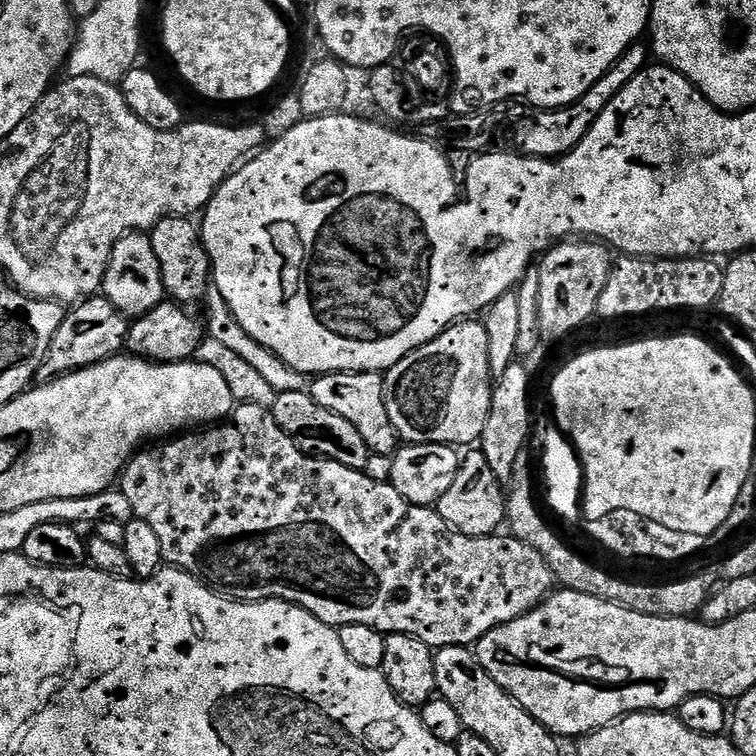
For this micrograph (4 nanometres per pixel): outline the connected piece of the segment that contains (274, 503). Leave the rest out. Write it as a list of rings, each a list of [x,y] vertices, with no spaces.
[[[237,403],[227,420],[203,430],[192,430],[187,434],[168,438],[159,446],[148,446],[137,451],[128,461],[119,481],[119,491],[126,494],[132,507],[132,515],[142,522],[150,522],[150,526],[162,545],[164,564],[173,568],[181,568],[189,572],[196,580],[214,592],[228,597],[229,600],[285,600],[305,608],[314,618],[332,625],[339,630],[343,624],[358,626],[374,626],[380,632],[391,634],[410,634],[433,648],[458,648],[475,645],[490,630],[503,624],[514,622],[514,618],[526,615],[531,608],[547,600],[554,588],[554,577],[550,566],[530,546],[511,534],[494,536],[467,536],[454,530],[436,513],[435,507],[423,504],[412,504],[398,494],[398,490],[390,482],[374,482],[368,477],[367,471],[342,466],[342,462],[322,460],[318,456],[309,456],[302,451],[291,438],[278,426],[271,411],[262,406]]]

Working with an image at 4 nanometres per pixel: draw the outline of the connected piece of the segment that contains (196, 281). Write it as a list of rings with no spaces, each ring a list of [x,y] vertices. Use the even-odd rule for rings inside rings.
[[[167,216],[162,218],[150,230],[154,255],[158,257],[158,266],[162,266],[165,293],[181,306],[192,306],[210,292],[212,280],[212,262],[204,239],[200,236],[199,227],[186,216]]]

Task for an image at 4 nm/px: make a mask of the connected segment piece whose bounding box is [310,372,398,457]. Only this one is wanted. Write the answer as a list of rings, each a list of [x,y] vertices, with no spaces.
[[[329,372],[315,377],[310,385],[313,398],[318,406],[326,406],[326,410],[334,410],[334,414],[342,414],[346,422],[351,422],[358,429],[358,434],[366,438],[369,453],[378,456],[393,457],[398,451],[398,437],[390,422],[390,414],[386,414],[386,398],[384,397],[384,376],[379,372]]]

